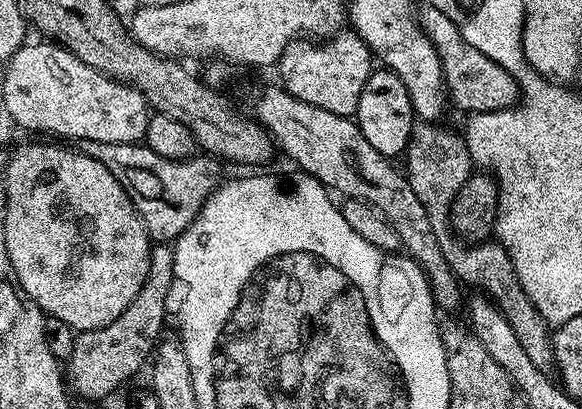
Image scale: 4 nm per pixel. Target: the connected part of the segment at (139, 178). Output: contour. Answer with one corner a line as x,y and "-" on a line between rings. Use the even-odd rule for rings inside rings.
79,140
80,153
103,164
118,184
130,196
138,216
148,230
149,238
160,244
172,244
198,216
206,200
216,189
220,178
221,163
211,156
193,156
170,160
158,156
149,146
140,142
103,142

